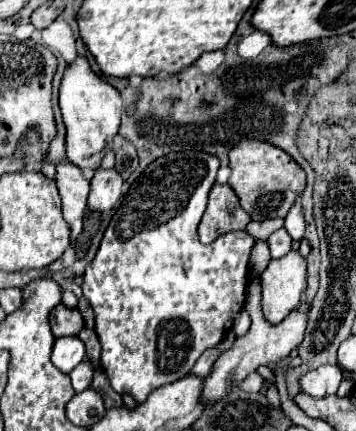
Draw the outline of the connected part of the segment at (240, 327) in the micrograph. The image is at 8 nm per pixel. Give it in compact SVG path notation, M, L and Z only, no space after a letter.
M242 309L236 317L234 317L234 323L232 323L232 333L234 335L244 335L250 327L250 315L246 313L246 309Z

